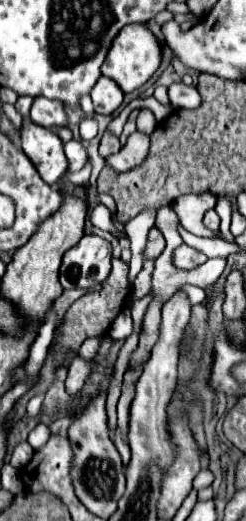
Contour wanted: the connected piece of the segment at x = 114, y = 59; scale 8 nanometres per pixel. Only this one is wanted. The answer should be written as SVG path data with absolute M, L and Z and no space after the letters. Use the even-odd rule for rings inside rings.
M133 23L133 25L123 27L119 35L115 37L107 53L107 59L101 67L101 73L113 79L121 87L123 93L131 93L139 89L141 85L145 85L151 79L151 75L159 69L159 65L161 65L161 49L159 49L157 37L143 23Z

